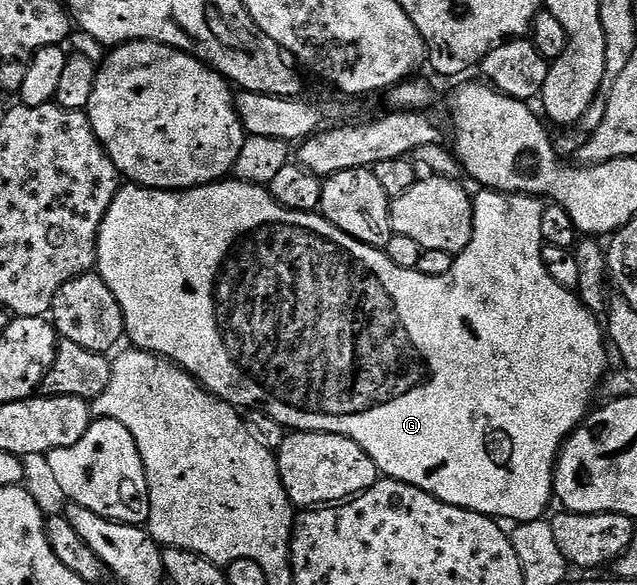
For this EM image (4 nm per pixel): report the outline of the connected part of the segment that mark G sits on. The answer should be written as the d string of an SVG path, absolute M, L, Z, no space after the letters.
M224 179L215 181L211 185L198 185L196 189L176 189L172 191L169 189L144 189L141 185L127 183L120 188L119 194L113 199L113 203L99 228L97 272L111 288L117 303L121 307L123 328L129 341L131 337L130 344L136 349L145 349L148 353L165 357L168 361L172 361L174 365L180 365L189 376L196 378L200 385L204 385L214 397L219 397L222 401L235 406L240 411L256 409L262 413L268 413L273 419L277 419L277 423L281 423L291 431L336 433L342 437L353 439L353 443L360 445L370 455L384 478L409 483L450 505L456 505L462 509L472 509L485 514L486 517L502 519L504 522L538 521L546 514L543 512L546 511L547 504L553 501L553 474L559 451L563 448L564 441L570 437L571 432L583 422L583 418L588 413L592 412L593 404L591 405L591 400L594 399L595 393L597 397L597 390L600 388L603 378L609 372L609 366L607 366L608 346L605 344L604 326L594 314L591 314L583 306L578 292L561 287L561 283L549 279L549 271L545 271L545 263L543 262L544 243L541 239L541 215L544 208L544 202L540 198L526 197L524 193L496 193L494 189L483 189L479 191L479 194L476 192L473 197L473 235L469 239L469 247L465 247L465 251L458 253L453 267L449 267L449 271L445 271L445 275L426 277L410 269L397 267L397 263L393 263L393 259L389 259L384 250L374 249L372 245L366 245L349 235L345 235L345 231L341 231L333 223L329 223L327 218L318 212L302 213L301 211L286 209L284 205L278 205L272 199L270 192L262 185L250 185L249 182L238 179Z

